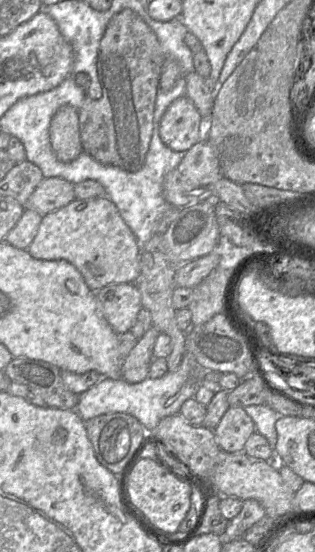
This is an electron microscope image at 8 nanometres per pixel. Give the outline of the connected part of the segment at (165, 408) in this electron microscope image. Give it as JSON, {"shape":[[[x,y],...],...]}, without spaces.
{"shape":[[[186,352],[175,371],[168,371],[160,378],[145,378],[137,383],[125,381],[122,377],[102,377],[99,382],[79,394],[76,411],[84,422],[101,414],[127,413],[134,416],[146,430],[154,430],[166,416],[179,414],[182,404],[194,397],[198,383],[194,378],[197,361]]]}

